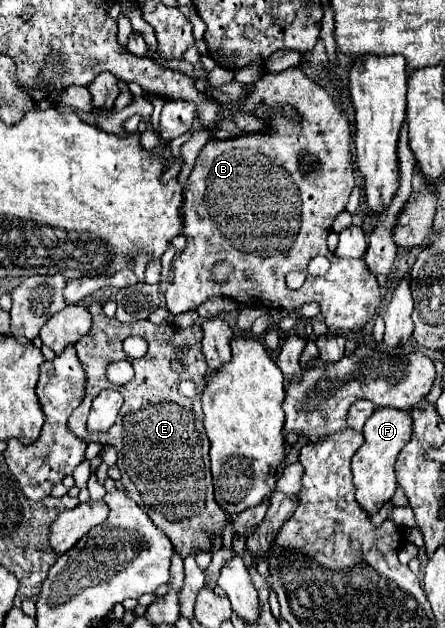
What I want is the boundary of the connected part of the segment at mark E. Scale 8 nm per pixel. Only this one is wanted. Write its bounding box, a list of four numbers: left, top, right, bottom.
[68,303,228,559]

